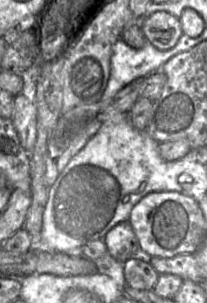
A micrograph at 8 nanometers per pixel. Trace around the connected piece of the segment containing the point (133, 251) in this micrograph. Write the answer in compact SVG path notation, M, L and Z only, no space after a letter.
M128 220L115 225L104 237L104 243L107 253L121 264L141 254L137 237Z

